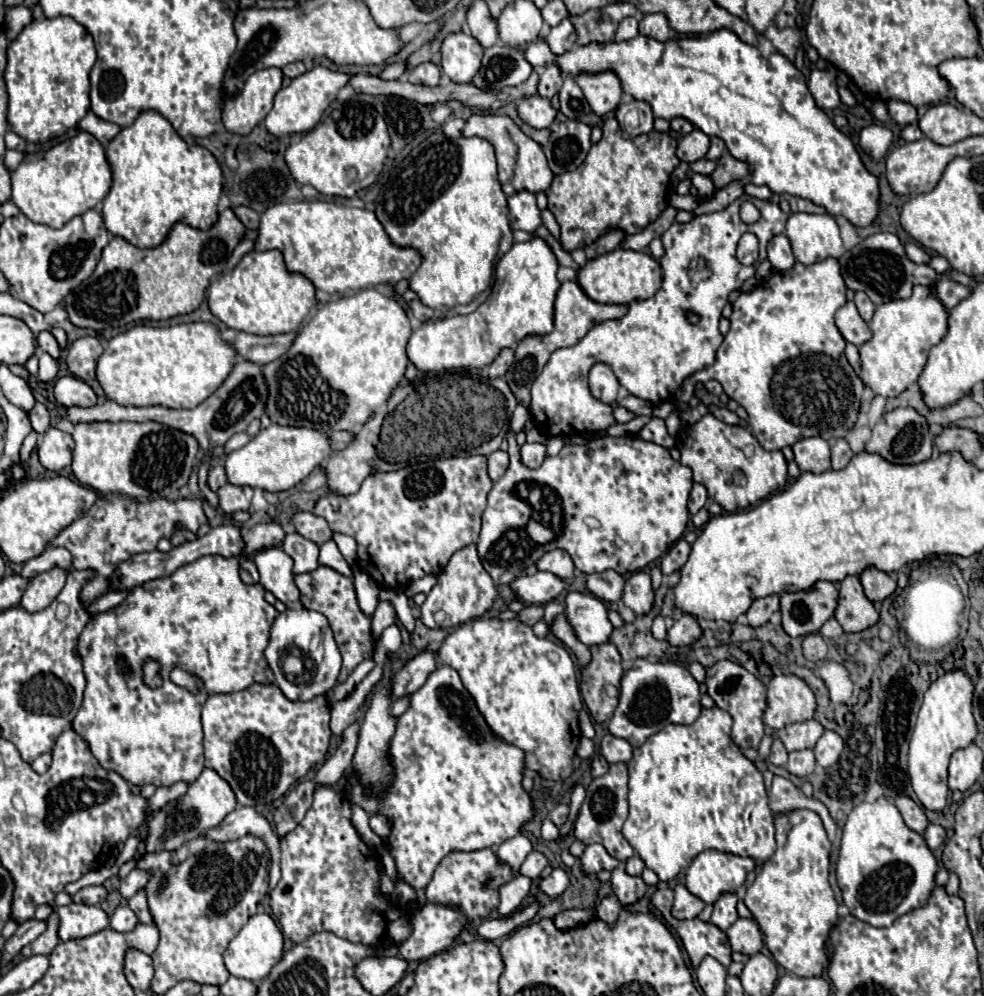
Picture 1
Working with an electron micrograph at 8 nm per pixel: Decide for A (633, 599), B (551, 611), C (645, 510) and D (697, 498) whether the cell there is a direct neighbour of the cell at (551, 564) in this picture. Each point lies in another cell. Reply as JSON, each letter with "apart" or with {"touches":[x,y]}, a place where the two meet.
{"A":"apart","B":"apart","C":{"touches":[557,548]},"D":"apart"}

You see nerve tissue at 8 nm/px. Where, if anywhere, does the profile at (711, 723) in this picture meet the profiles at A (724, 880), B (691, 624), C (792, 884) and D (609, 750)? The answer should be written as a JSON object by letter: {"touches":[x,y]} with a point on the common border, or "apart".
{"A":{"touches":[722,851]},"B":"apart","C":{"touches":[775,840]},"D":{"touches":[632,755]}}

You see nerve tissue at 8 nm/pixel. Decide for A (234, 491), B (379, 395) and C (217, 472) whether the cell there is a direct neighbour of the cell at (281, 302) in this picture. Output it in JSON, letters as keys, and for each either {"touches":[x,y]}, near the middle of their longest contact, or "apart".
{"A":"apart","B":{"touches":[309,317]},"C":"apart"}

